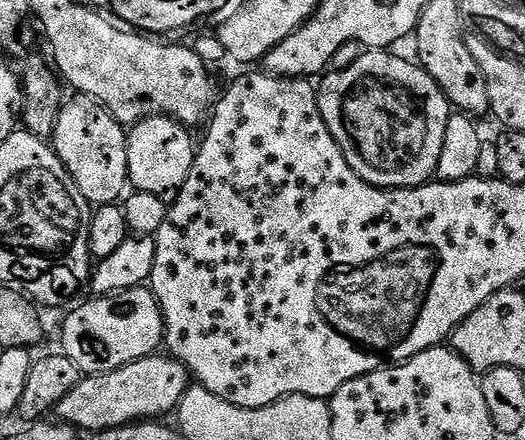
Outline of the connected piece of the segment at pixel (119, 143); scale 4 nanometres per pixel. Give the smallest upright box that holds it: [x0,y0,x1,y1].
[53,94,128,206]

